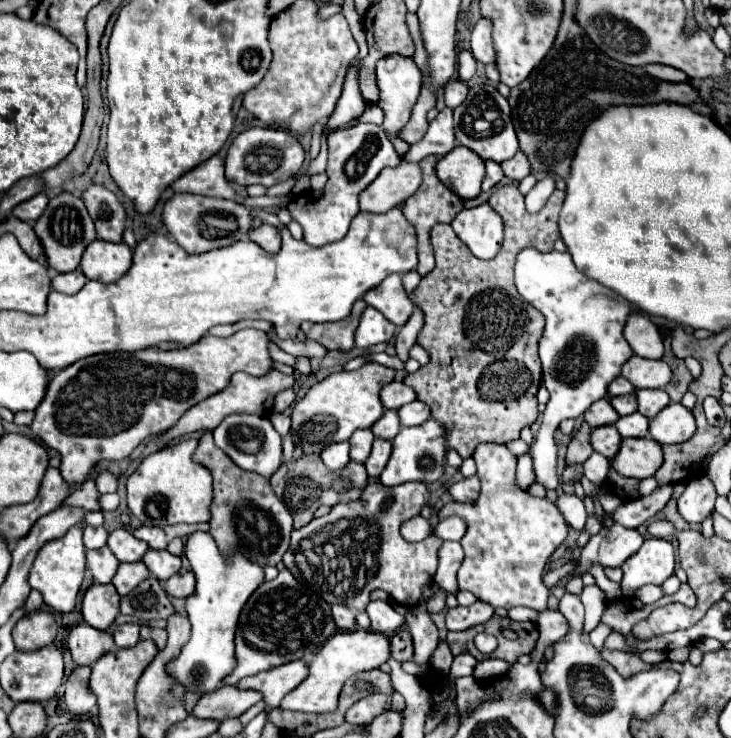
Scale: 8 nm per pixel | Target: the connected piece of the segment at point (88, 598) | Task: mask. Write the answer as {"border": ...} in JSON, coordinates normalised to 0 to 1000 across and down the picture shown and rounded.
{"border":[[[127,790],[114,809],[114,839],[130,852],[146,855],[163,833],[163,804],[149,793]]]}

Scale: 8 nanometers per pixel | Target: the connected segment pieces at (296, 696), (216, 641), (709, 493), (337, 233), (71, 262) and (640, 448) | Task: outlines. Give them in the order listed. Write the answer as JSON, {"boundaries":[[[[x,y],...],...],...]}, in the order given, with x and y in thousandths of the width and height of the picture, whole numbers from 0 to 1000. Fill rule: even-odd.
{"boundaries":[[[[502,852],[466,855],[458,858],[428,893],[423,896],[423,917],[384,950],[384,961],[417,963],[417,966],[453,966],[461,961],[461,944],[472,923],[494,909],[508,909],[521,904],[535,890],[535,866],[527,858],[513,858]]],[[[267,720],[256,728],[253,755],[259,757],[261,774],[269,785],[267,804],[253,812],[253,828],[261,844],[261,866],[228,907],[245,925],[250,925],[256,936],[283,939],[300,934],[305,917],[313,915],[324,898],[319,866],[327,831],[343,804],[360,790],[363,776],[357,766],[338,760],[338,755],[327,755],[327,749],[319,749],[316,760],[311,760],[311,755],[300,749],[294,730],[275,720]]],[[[962,644],[962,646],[953,646],[951,652],[943,652],[937,668],[929,673],[929,695],[932,701],[940,706],[940,709],[962,709],[978,690],[978,657],[975,652],[970,649],[970,644]]],[[[494,167],[480,175],[456,178],[450,183],[450,245],[445,256],[434,264],[409,264],[395,275],[401,299],[415,308],[415,327],[431,335],[464,327],[477,313],[480,297],[491,289],[491,262],[521,234],[521,229],[540,226],[546,221],[549,213],[518,169]]],[[[92,259],[75,264],[67,270],[67,278],[62,283],[62,289],[51,297],[51,302],[45,305],[56,332],[59,332],[59,340],[62,340],[62,348],[64,348],[64,356],[67,362],[73,362],[78,370],[94,370],[94,367],[103,367],[111,356],[111,346],[116,340],[116,335],[133,324],[130,318],[130,305],[114,278],[114,272]]],[[[852,595],[847,614],[836,625],[841,638],[852,646],[885,649],[893,646],[902,630],[907,630],[904,603],[893,595]]]]}

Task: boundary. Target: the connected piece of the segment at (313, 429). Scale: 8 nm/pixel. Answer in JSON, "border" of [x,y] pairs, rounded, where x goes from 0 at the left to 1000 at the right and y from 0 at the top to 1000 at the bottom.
{"border":[[[499,492],[488,503],[464,503],[450,508],[445,516],[428,522],[420,535],[404,546],[401,551],[401,592],[415,606],[415,614],[439,614],[445,603],[475,598],[483,584],[505,581],[524,560],[524,549],[518,541],[518,530],[524,519],[535,516],[535,505],[529,497],[518,492]]]}

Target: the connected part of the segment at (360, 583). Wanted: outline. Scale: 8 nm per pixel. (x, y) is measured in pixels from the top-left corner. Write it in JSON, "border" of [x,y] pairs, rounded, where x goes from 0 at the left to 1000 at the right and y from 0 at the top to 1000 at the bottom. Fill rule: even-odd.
{"border":[[[508,654],[508,657],[502,657],[502,663],[497,665],[497,671],[494,671],[488,679],[464,682],[464,684],[458,684],[447,698],[442,698],[442,701],[436,701],[436,703],[428,703],[423,711],[417,711],[417,714],[412,714],[412,717],[401,717],[401,720],[398,720],[398,741],[395,741],[393,749],[387,752],[387,763],[390,763],[390,768],[393,768],[398,776],[404,776],[404,785],[406,785],[406,779],[409,779],[412,787],[415,787],[420,795],[425,795],[428,801],[434,798],[434,804],[436,804],[450,820],[466,817],[466,820],[472,820],[472,822],[477,822],[477,825],[499,828],[499,822],[502,822],[502,817],[505,817],[508,801],[510,801],[510,798],[524,798],[524,801],[529,801],[543,817],[549,817],[549,820],[554,820],[554,822],[565,822],[565,820],[570,820],[570,814],[573,814],[573,809],[576,809],[579,793],[584,793],[584,790],[592,787],[592,779],[595,779],[595,774],[598,774],[598,747],[601,747],[606,732],[584,730],[583,733],[560,736],[560,733],[554,733],[554,730],[549,728],[546,714],[549,714],[549,709],[554,709],[557,703],[570,701],[570,698],[576,695],[576,690],[584,684],[584,679],[587,679],[587,665],[584,665],[584,660],[576,657],[576,654],[551,654],[551,657],[543,657],[543,660],[527,660],[527,657],[521,657],[521,654]]]}

